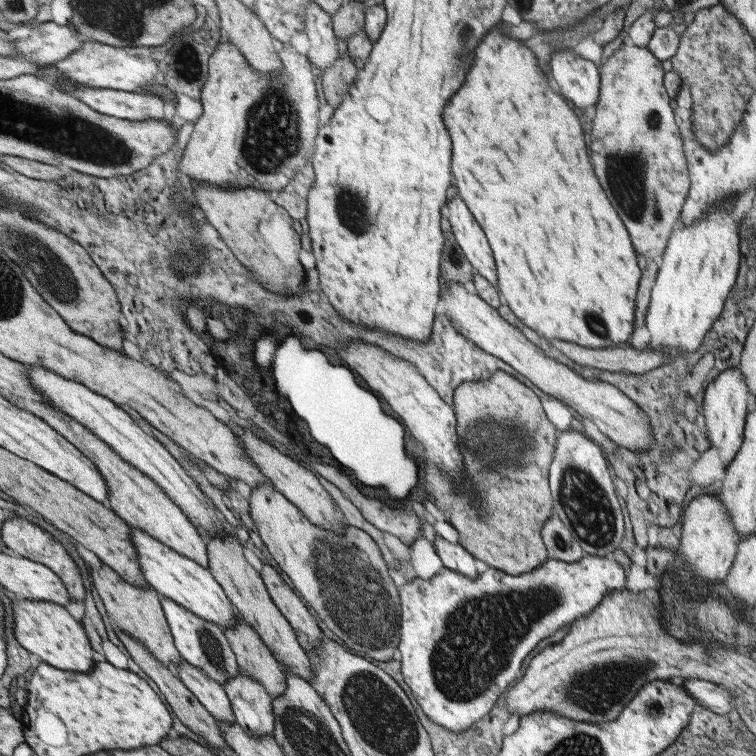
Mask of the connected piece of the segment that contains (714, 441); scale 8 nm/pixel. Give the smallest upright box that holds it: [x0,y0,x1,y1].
[701,368,748,465]

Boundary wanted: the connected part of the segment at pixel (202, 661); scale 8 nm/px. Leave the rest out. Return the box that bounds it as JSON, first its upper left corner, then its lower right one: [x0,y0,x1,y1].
[162,597,238,685]

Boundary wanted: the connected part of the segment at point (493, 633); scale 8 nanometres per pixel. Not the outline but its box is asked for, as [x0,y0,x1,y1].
[398,554,625,732]

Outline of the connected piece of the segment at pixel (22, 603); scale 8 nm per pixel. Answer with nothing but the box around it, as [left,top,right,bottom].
[15,600,95,672]

